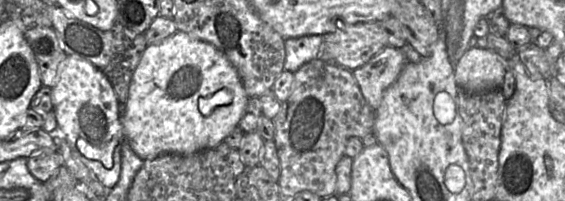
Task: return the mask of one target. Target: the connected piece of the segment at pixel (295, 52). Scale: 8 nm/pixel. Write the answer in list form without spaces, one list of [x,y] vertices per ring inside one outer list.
[[[306,35],[285,39],[284,70],[295,73],[304,64],[320,57],[322,35]]]

